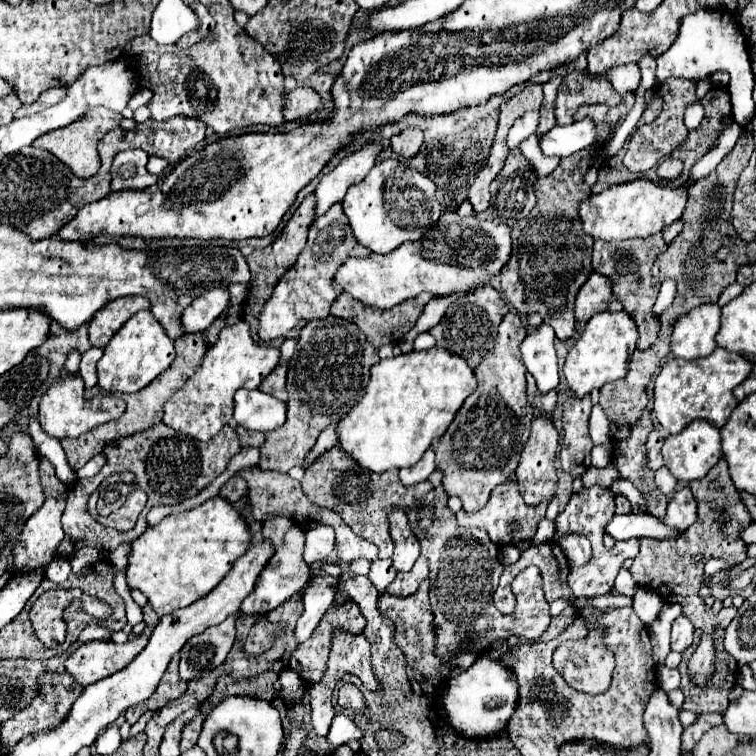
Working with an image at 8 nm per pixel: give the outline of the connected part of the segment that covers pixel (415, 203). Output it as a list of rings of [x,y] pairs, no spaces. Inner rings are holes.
[[[389,157],[373,165],[367,177],[347,191],[343,211],[355,239],[363,247],[373,253],[389,253],[401,243],[419,241],[437,223],[443,213],[443,205],[437,201],[435,183],[429,177],[411,169],[405,161]]]

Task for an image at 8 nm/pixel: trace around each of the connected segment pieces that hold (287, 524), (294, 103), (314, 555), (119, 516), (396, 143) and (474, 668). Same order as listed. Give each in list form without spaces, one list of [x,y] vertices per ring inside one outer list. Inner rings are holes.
[[[269,517],[269,521],[263,521],[263,535],[267,539],[271,539],[271,543],[273,543],[275,549],[281,549],[283,547],[283,537],[285,537],[285,533],[291,527],[293,527],[293,521],[291,519]]]
[[[297,87],[285,95],[285,119],[291,123],[309,119],[313,113],[319,113],[321,109],[323,99],[313,89]]]
[[[319,525],[307,531],[307,539],[305,539],[305,553],[303,559],[311,565],[315,561],[327,559],[333,551],[333,543],[335,543],[335,533],[333,529],[329,529],[327,525]]]
[[[135,489],[119,511],[111,513],[109,517],[97,517],[97,521],[103,523],[103,525],[107,525],[107,527],[119,529],[119,531],[129,531],[129,529],[135,527],[135,521],[137,521],[137,517],[139,517],[139,513],[141,513],[145,501],[147,501],[145,491]]]
[[[407,127],[399,135],[391,137],[391,147],[403,157],[413,157],[423,145],[423,131],[419,127]]]
[[[485,655],[447,683],[439,705],[443,717],[455,727],[455,731],[463,737],[473,739],[505,731],[509,719],[517,709],[517,701],[519,701],[519,683],[515,673],[511,673],[509,667],[505,667],[497,659]]]

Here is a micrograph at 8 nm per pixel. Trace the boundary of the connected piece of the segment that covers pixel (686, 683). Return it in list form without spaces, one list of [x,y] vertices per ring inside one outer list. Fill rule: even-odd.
[[[717,627],[713,631],[713,643],[715,643],[715,673],[711,675],[711,679],[705,685],[697,685],[695,681],[691,681],[691,677],[687,677],[687,661],[693,655],[697,643],[701,641],[703,631],[697,629],[695,631],[695,641],[693,645],[683,653],[683,663],[679,665],[681,671],[681,691],[685,695],[685,703],[683,709],[693,711],[693,713],[709,713],[709,711],[725,711],[729,707],[729,693],[737,683],[737,663],[733,661],[733,657],[729,657],[723,649],[723,627]]]

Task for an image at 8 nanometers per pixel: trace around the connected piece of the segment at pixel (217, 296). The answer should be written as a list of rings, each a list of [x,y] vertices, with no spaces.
[[[217,287],[199,295],[181,315],[181,325],[185,327],[185,333],[205,331],[223,313],[225,307],[229,307],[227,289]]]

